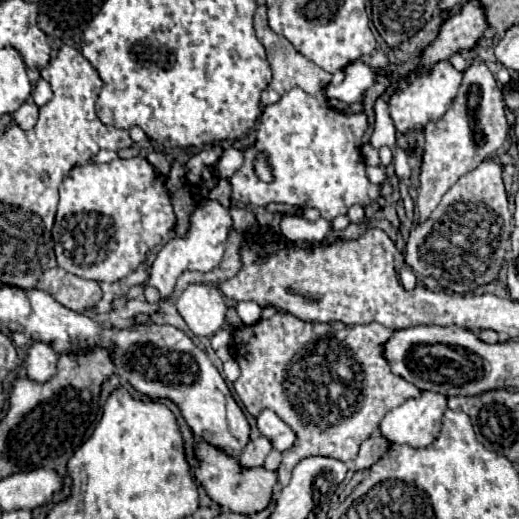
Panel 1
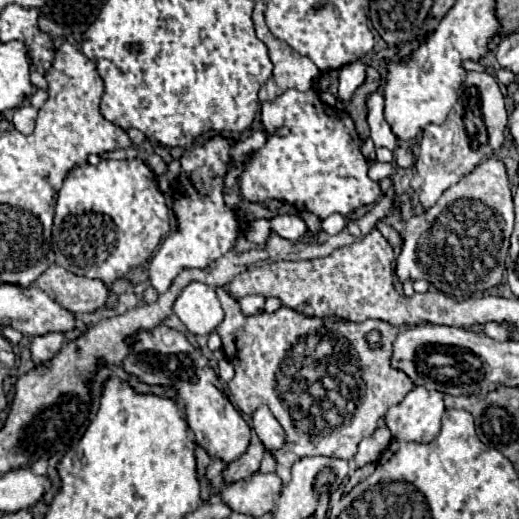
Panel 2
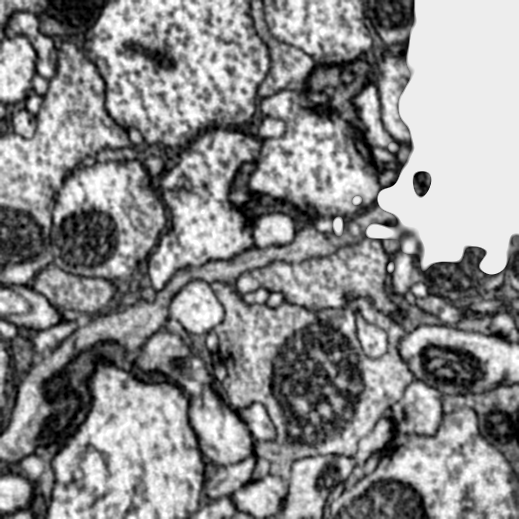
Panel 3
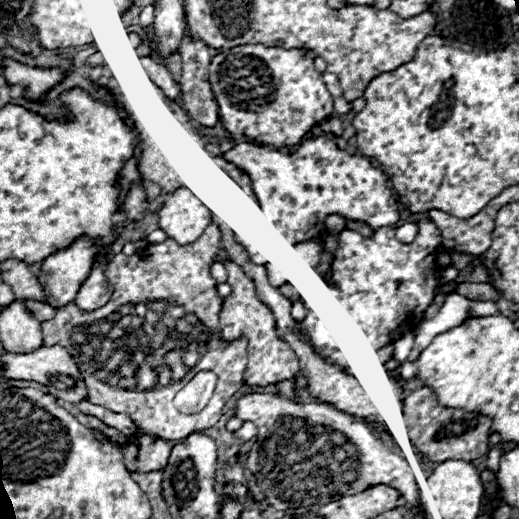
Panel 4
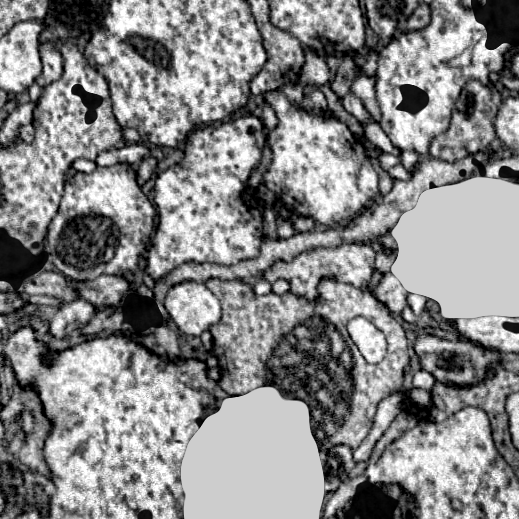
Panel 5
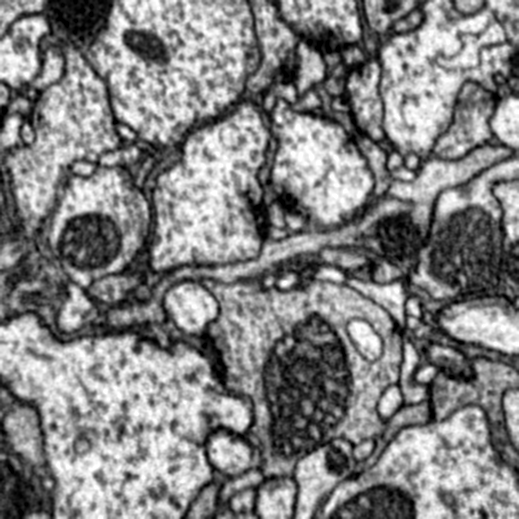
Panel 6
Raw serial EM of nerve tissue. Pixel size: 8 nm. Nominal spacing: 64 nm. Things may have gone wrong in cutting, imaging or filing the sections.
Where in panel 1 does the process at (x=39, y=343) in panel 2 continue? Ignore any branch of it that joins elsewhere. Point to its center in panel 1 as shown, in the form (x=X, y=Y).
(x=42, y=359)

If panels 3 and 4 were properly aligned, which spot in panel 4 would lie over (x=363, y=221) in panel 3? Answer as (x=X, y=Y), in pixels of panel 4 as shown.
(x=312, y=357)

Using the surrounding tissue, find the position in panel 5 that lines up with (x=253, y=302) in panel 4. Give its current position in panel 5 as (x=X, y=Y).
(x=297, y=267)

